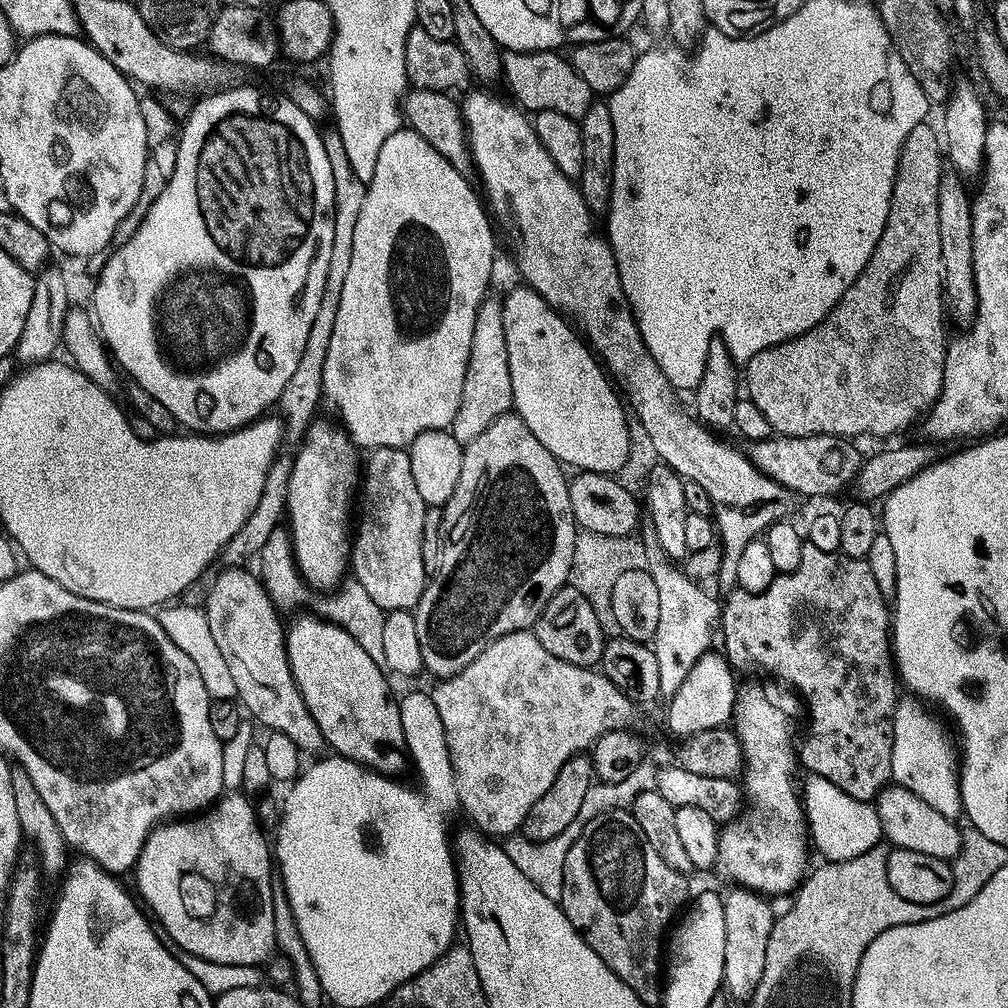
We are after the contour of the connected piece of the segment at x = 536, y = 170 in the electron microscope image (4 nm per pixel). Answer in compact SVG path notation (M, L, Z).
M472 92L462 100L462 111L468 155L474 165L474 172L476 168L481 182L484 183L483 195L495 223L499 227L501 224L512 239L516 268L524 279L521 281L527 287L533 288L550 307L567 314L575 321L583 339L602 361L607 375L618 385L627 407L631 411L632 408L636 411L636 416L640 419L653 450L660 455L659 459L680 477L698 482L698 486L702 486L702 490L710 494L711 515L714 517L719 543L724 549L722 566L714 578L714 584L721 588L721 593L734 592L738 587L736 569L742 550L751 540L766 533L773 523L783 521L788 516L788 507L791 506L792 500L794 501L794 493L758 471L743 451L738 452L730 445L723 444L714 437L717 435L709 431L699 420L689 413L689 417L684 413L683 406L676 401L677 389L672 387L666 374L662 374L658 362L652 357L642 338L636 318L632 315L632 308L622 290L622 278L618 274L612 245L602 235L601 229L600 232L596 229L596 224L592 221L594 212L583 200L579 183L573 177L562 174L558 166L554 166L554 158L550 158L550 154L546 154L546 146L538 142L538 134L532 126L531 119L519 107L505 100L499 100L488 92Z

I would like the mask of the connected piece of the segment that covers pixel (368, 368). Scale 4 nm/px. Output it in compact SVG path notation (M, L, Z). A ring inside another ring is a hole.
M401 126L391 134L378 153L374 176L366 183L366 198L358 213L358 226L354 226L354 250L350 254L350 270L346 282L342 282L342 294L338 298L338 314L334 317L334 330L330 333L330 346L326 350L326 362L322 366L320 390L325 405L329 404L340 415L339 423L352 438L353 444L364 450L374 448L407 449L418 434L447 429L454 414L458 414L458 402L462 398L462 382L466 378L466 366L470 358L470 338L474 338L474 318L484 299L488 283L492 280L492 267L496 264L496 236L492 233L493 221L474 189L468 185L469 177L458 171L422 134Z

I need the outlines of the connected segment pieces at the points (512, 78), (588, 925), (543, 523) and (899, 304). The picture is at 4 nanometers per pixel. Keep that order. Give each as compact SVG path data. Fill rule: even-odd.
M559 51L550 52L509 52L503 53L503 83L508 83L508 88L512 91L511 99L525 113L535 114L542 110L554 110L558 114L566 114L571 120L579 121L584 116L594 101L594 93L590 86L579 76L573 66L571 59L564 60Z
M612 809L590 819L570 846L565 869L562 870L559 905L590 950L594 950L594 954L598 954L598 958L602 958L602 962L606 962L606 966L618 974L618 978L626 982L638 998L642 998L642 1002L656 1006L662 1000L662 949L666 944L666 933L689 903L688 881L687 875L672 869L658 856L631 811Z
M509 414L494 418L478 438L474 438L469 444L463 445L462 474L458 474L458 486L454 486L454 494L442 506L444 512L444 545L440 548L440 561L436 564L436 573L431 573L430 579L424 585L422 598L414 609L416 625L418 626L418 646L422 646L422 662L425 669L433 672L436 678L447 678L458 674L467 664L474 662L482 650L486 650L488 644L492 644L500 636L511 632L522 632L531 629L540 611L550 602L550 598L562 587L569 583L568 575L571 572L571 559L574 557L574 548L578 525L574 518L574 510L570 510L570 494L568 493L569 477L564 476L565 469L538 438L526 426L521 416Z
M925 122L914 126L914 130L910 130L910 134L906 134L906 142L902 142L902 150L898 158L898 166L896 167L896 177L894 178L894 190L892 191L892 201L890 202L890 214L886 218L886 226L882 230L882 238L878 238L878 246L874 246L874 254L870 254L870 262L866 262L866 266L862 270L862 274L858 274L858 278L850 286L850 290L846 290L846 294L842 294L842 298L834 306L834 310L830 310L830 314L826 314L826 318L822 322L818 322L818 326L814 326L810 330L806 330L800 336L795 336L792 340L787 340L781 344L770 346L766 350L762 350L758 354L754 354L754 358L746 361L745 370L742 372L742 380L748 383L747 399L754 402L754 406L758 406L758 410L762 410L762 414L766 414L766 422L770 422L773 433L782 436L842 436L845 438L857 438L856 436L896 436L899 432L904 432L912 423L919 421L921 417L927 413L932 407L932 403L938 398L938 394L942 390L942 378L944 377L944 363L946 362L946 354L948 353L949 337L944 336L944 316L946 320L946 301L944 298L944 281L942 279L942 237L941 231L938 230L938 188L940 179L946 170L946 152L942 147L941 137L930 126L931 123Z

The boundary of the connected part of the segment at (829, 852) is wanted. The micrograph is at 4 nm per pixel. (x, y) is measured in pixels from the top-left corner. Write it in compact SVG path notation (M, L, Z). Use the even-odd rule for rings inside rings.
M807 773L805 777L805 782L804 779L802 782L802 803L806 826L815 851L817 848L827 863L850 861L879 845L883 833L873 803L851 798L844 790L839 790L834 782L829 782L821 775Z

